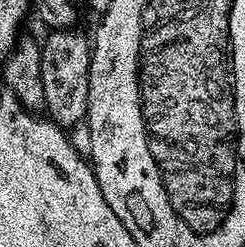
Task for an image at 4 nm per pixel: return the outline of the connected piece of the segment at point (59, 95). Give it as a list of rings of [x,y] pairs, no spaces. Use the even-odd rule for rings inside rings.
[[[61,28],[59,30],[52,30],[47,33],[48,37],[43,37],[40,53],[42,54],[42,94],[44,95],[43,111],[46,113],[47,119],[53,120],[57,126],[65,130],[72,130],[75,124],[83,125],[88,114],[88,95],[90,94],[90,62],[92,61],[92,50],[90,47],[89,37],[84,37],[80,30],[73,30],[71,28]]]

